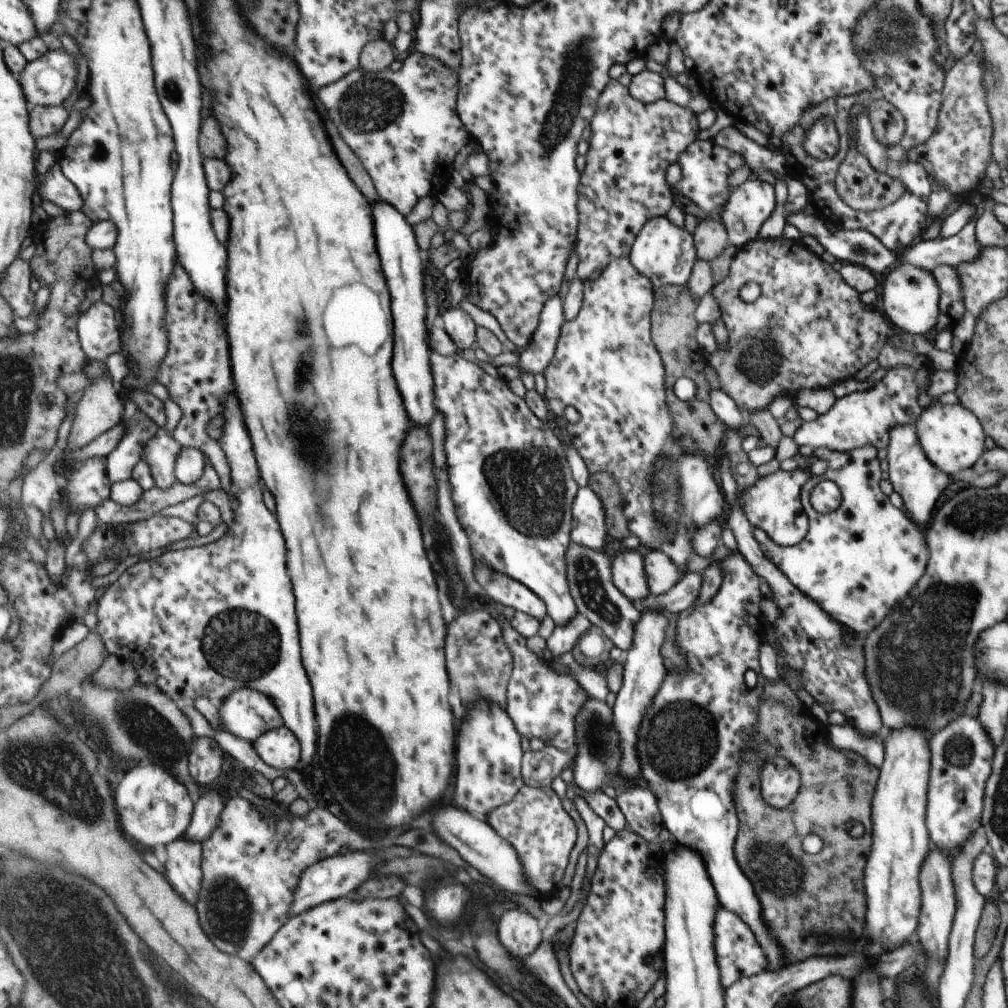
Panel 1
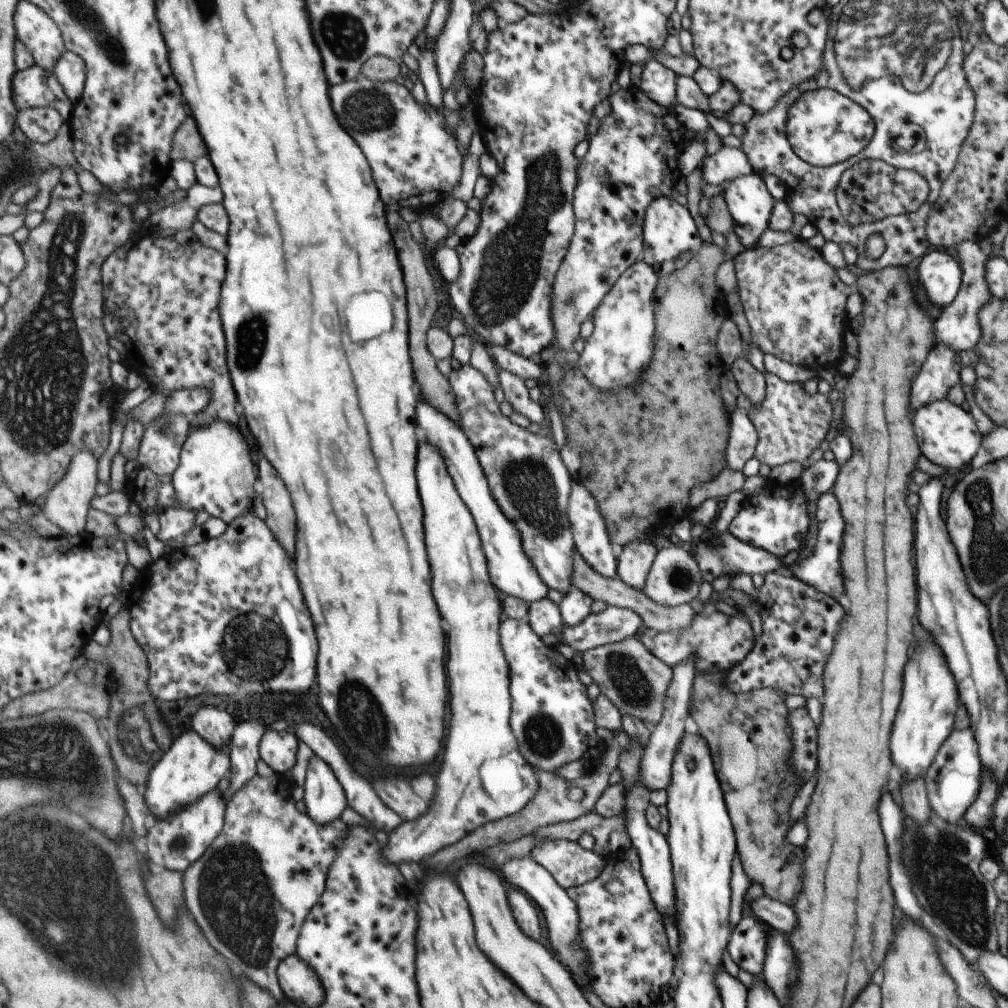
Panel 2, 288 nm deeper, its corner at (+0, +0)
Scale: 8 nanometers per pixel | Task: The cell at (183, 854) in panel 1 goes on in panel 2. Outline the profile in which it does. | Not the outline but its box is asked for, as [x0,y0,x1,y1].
[147,790,229,872]

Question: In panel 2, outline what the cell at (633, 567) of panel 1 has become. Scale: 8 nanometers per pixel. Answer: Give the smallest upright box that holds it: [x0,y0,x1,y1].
[617,540,655,592]

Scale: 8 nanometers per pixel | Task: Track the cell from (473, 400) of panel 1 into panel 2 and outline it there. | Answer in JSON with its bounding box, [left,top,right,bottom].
[449,364,575,594]

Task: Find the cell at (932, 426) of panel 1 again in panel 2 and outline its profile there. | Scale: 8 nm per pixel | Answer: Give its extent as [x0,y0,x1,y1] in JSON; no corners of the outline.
[913,398,983,468]

